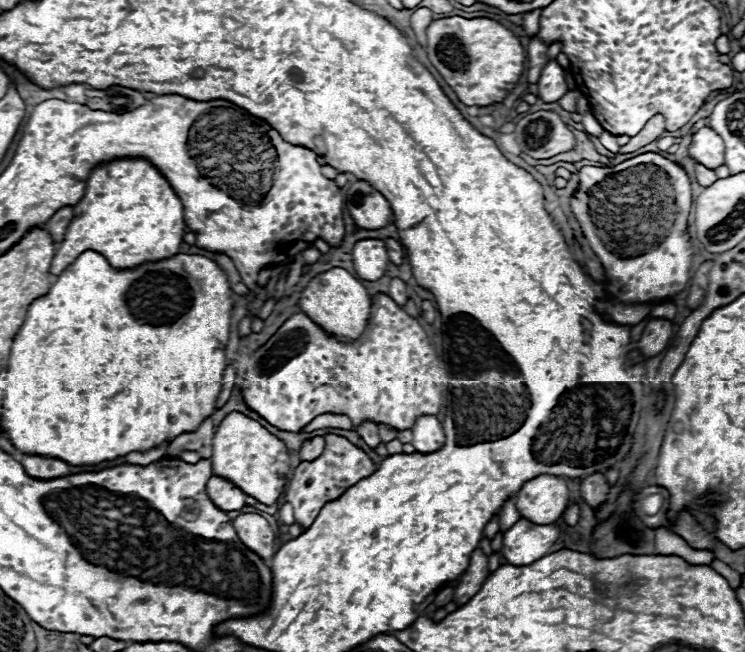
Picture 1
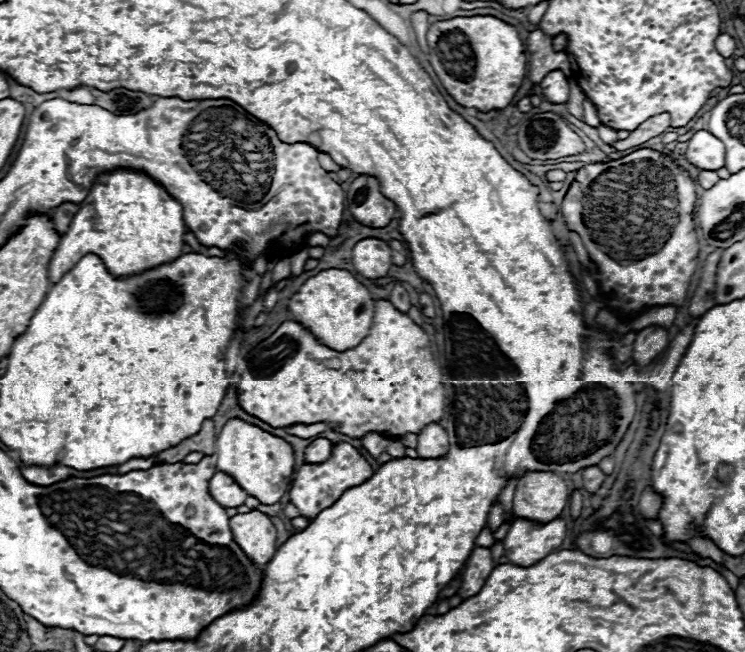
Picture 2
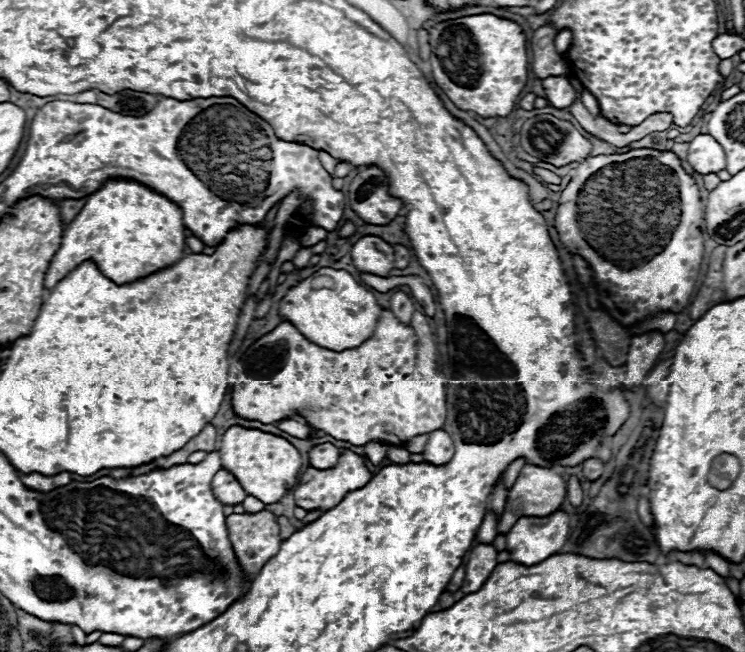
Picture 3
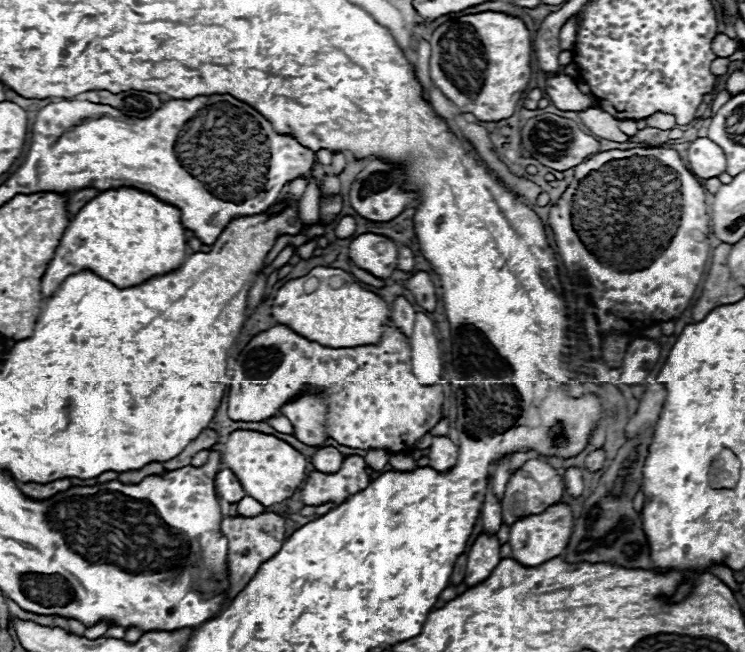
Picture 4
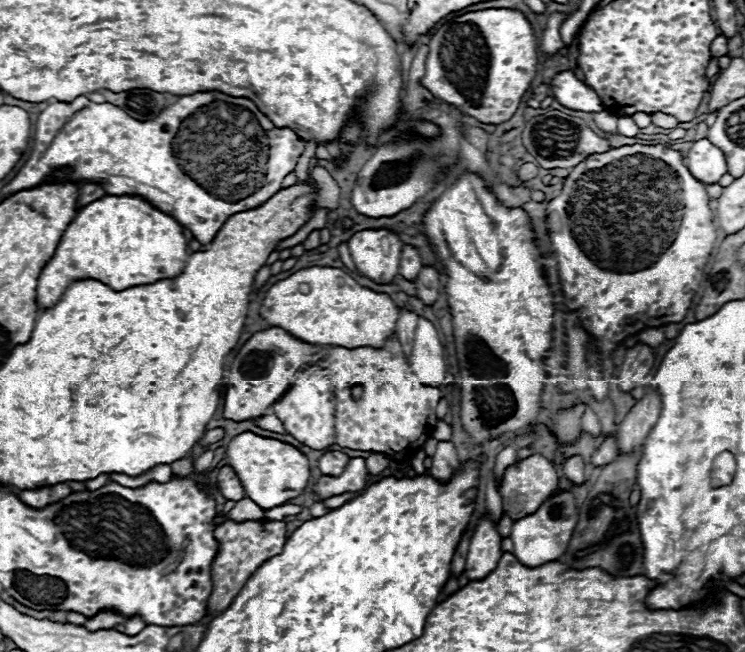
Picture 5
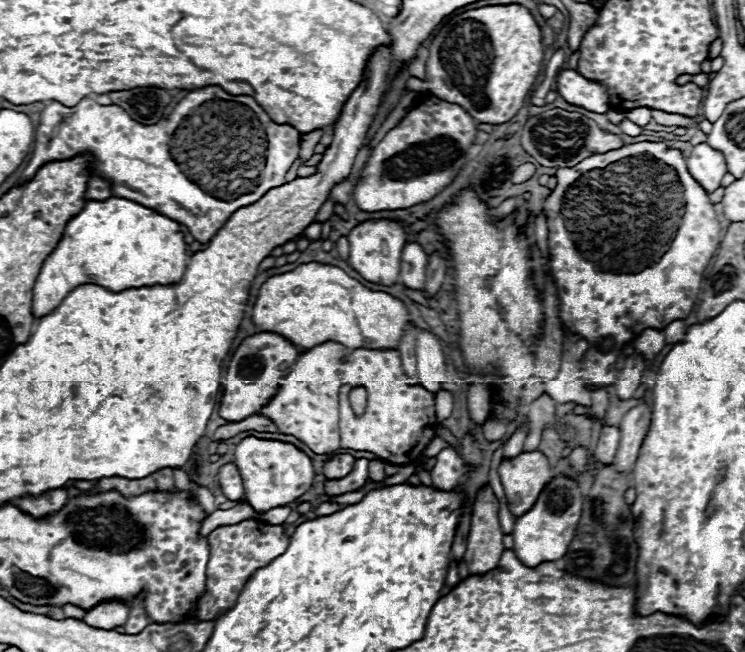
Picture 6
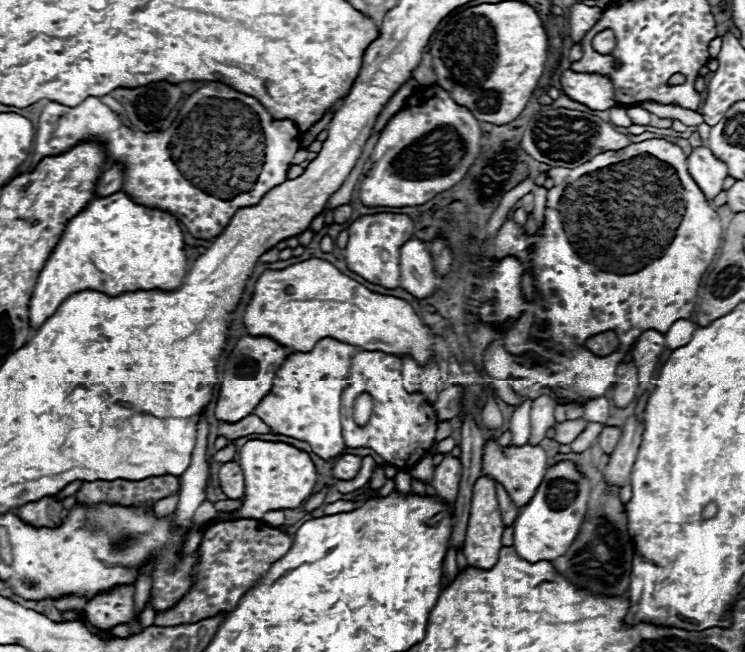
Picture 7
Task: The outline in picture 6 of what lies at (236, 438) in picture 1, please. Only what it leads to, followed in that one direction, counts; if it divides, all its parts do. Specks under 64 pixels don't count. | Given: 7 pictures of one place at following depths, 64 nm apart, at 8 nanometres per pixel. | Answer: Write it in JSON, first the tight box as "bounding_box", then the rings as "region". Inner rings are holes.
{"bounding_box":[234,436,314,514],"region":[[[254,436],[240,440],[234,448],[234,464],[242,476],[244,498],[258,514],[294,502],[312,486],[314,480],[312,460],[296,446],[278,440],[260,440]]]}

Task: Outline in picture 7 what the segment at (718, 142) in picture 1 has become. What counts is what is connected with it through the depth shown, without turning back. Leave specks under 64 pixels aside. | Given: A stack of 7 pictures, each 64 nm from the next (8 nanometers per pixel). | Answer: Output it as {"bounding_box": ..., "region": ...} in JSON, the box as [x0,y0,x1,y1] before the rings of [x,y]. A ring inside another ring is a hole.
{"bounding_box":[688,146,728,200],"region":[[[698,146],[692,150],[688,156],[688,172],[708,200],[712,200],[722,190],[722,182],[728,176],[726,164],[718,160],[708,146]]]}

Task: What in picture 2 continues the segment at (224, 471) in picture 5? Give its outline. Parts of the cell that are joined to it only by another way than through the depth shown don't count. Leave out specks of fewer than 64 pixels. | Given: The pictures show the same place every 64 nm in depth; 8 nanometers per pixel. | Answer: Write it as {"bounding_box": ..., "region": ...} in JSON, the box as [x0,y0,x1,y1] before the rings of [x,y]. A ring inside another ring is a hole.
{"bounding_box":[210,472,248,508],"region":[[[216,472],[210,480],[210,494],[212,498],[222,504],[222,508],[236,508],[242,506],[248,494],[224,472]]]}

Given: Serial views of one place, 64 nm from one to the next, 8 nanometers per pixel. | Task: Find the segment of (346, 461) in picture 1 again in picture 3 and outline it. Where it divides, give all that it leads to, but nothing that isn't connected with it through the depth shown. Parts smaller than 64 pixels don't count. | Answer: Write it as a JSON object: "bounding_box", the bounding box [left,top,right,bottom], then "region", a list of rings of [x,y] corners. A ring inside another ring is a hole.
{"bounding_box":[294,448,372,512],"region":[[[344,448],[344,450],[340,450],[338,464],[334,468],[318,470],[318,468],[308,466],[306,470],[300,472],[298,484],[294,486],[294,502],[296,502],[296,506],[300,506],[308,512],[312,512],[312,510],[330,510],[332,506],[336,506],[346,496],[346,492],[362,488],[364,484],[370,482],[370,478],[372,478],[372,474],[366,468],[364,460],[358,454],[354,454],[352,450]]]}

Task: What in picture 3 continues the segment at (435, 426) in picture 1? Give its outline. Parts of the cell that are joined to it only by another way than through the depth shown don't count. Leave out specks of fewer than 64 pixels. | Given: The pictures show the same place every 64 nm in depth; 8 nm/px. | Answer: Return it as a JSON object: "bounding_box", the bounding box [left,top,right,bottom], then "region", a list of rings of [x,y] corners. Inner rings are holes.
{"bounding_box":[422,428,454,464],"region":[[[442,428],[430,432],[422,456],[424,456],[426,462],[432,462],[432,464],[446,464],[446,462],[454,456],[454,444],[452,444],[450,434],[444,432]]]}

